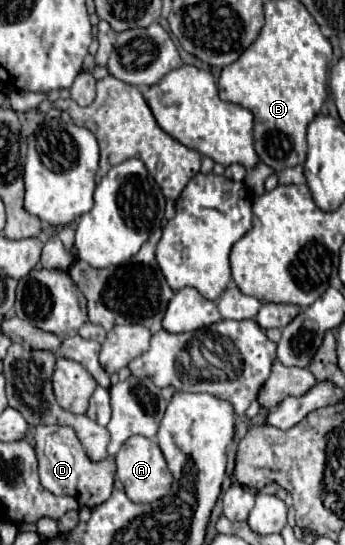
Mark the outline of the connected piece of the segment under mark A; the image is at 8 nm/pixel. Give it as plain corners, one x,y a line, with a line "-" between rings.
131,436
117,452
115,460
117,460
117,476
125,486
125,494
133,502
155,502
169,492
173,478
171,478
171,472
167,470
165,458
155,440
149,440
143,436

